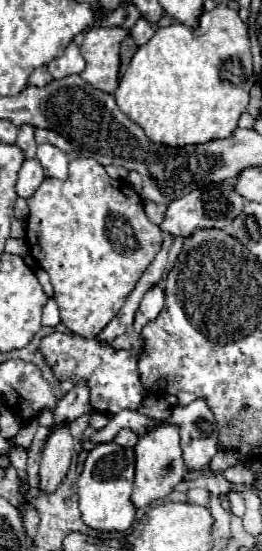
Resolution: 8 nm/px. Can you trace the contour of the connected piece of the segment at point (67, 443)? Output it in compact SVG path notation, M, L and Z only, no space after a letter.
M61 423L51 429L51 435L47 439L43 457L41 457L41 469L39 469L39 489L45 493L51 493L57 489L61 479L67 475L73 455L73 437L69 431L69 423Z

